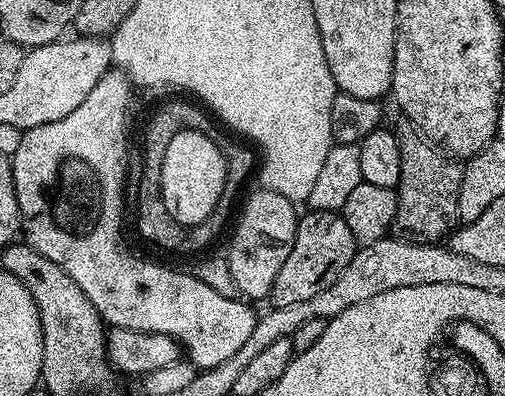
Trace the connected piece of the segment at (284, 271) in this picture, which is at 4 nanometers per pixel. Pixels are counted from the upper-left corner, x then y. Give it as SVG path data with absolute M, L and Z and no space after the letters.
M333 209L303 212L298 219L292 251L288 259L284 259L284 267L280 267L280 275L276 275L276 283L272 283L269 300L273 308L292 307L292 303L304 303L304 299L320 295L342 274L344 267L348 267L355 252L352 231L348 231L348 223L344 223L341 212Z

